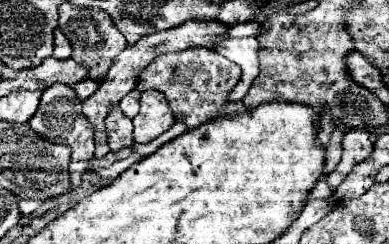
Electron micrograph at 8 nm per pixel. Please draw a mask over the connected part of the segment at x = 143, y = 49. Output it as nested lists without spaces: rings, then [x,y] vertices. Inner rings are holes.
[[[187,21],[175,29],[167,29],[163,33],[153,33],[151,37],[143,37],[139,39],[135,45],[127,47],[125,51],[121,51],[105,81],[101,83],[101,87],[87,99],[83,101],[83,115],[87,115],[87,119],[95,125],[97,133],[95,133],[95,157],[105,157],[109,153],[109,143],[107,143],[107,131],[105,131],[105,117],[109,115],[109,111],[115,107],[115,103],[119,103],[131,89],[135,89],[137,85],[137,79],[139,79],[139,73],[151,63],[155,61],[159,55],[163,53],[173,53],[173,51],[185,51],[189,47],[207,47],[207,49],[213,49],[213,37],[217,35],[223,35],[227,31],[225,25],[215,25],[215,21]]]

